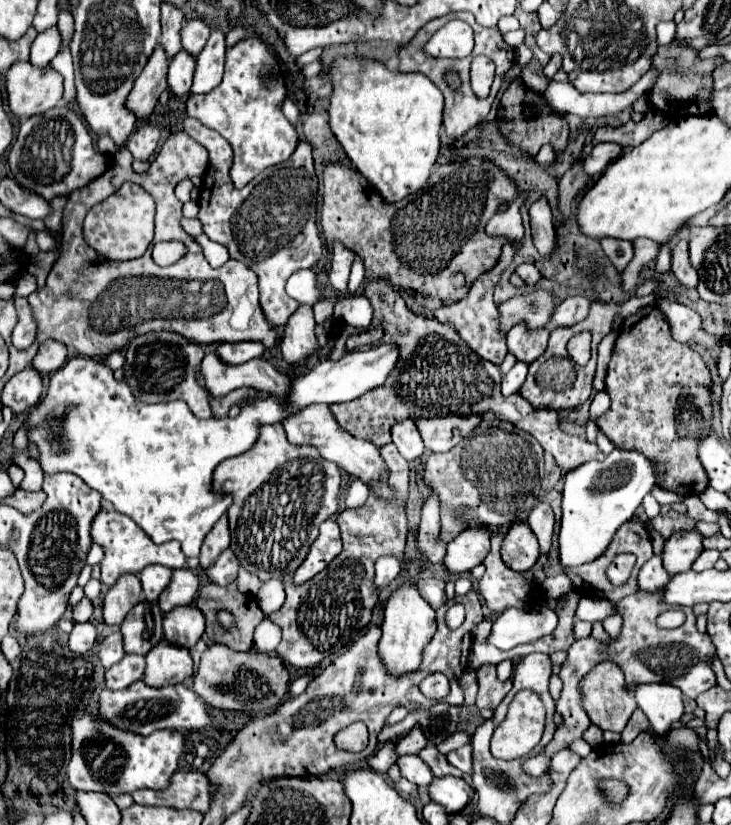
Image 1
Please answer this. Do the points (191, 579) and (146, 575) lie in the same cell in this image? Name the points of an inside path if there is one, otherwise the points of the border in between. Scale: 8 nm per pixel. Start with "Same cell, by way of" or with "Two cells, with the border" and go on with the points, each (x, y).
Two cells, with the border (157, 602), (160, 598), (160, 595), (164, 592), (164, 589), (166, 589), (166, 587), (170, 585), (173, 570)

